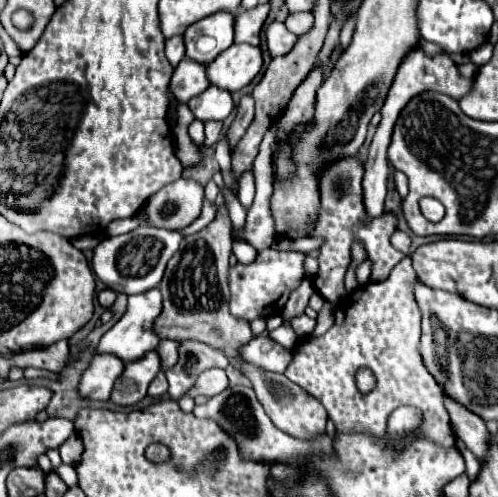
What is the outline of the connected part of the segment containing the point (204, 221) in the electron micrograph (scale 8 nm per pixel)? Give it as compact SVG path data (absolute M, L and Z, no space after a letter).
M205 198L203 209L198 219L196 219L194 223L190 223L190 225L188 225L186 229L178 229L178 233L182 233L182 237L184 237L184 235L192 235L192 233L198 233L213 221L213 219L215 218L215 213L215 204L210 203Z

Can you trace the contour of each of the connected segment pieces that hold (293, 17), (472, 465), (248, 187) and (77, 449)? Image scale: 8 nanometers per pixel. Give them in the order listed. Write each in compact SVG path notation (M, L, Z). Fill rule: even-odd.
M288 13L284 25L294 33L294 35L304 35L312 27L312 15L310 13Z
M466 451L466 453L462 453L464 455L464 461L466 461L466 475L468 475L468 479L470 481L476 481L476 477L478 477L478 473L480 473L480 463L478 463L478 459L470 453L470 451Z
M246 171L240 179L240 187L238 187L238 199L242 203L242 207L248 211L254 199L254 175L250 171Z
M73 433L60 447L58 447L60 457L66 465L78 465L80 455L84 451L83 443L80 437Z

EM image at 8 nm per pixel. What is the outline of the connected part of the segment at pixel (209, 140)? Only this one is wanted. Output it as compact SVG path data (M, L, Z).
M206 121L206 147L208 145L214 145L218 139L220 139L220 133L222 133L222 121Z

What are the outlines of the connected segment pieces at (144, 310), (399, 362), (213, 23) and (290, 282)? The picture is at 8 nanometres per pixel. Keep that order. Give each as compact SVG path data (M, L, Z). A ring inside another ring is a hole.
M158 288L150 289L146 293L130 295L128 297L128 311L122 315L122 319L112 329L108 329L102 335L100 343L96 345L96 353L116 355L124 363L142 359L142 355L146 355L148 351L152 351L158 345L158 341L160 341L156 337L156 333L152 331L152 321L158 317L160 311L162 311L162 295L160 295Z
M404 257L390 273L390 277L382 283L364 283L362 287L354 289L352 293L346 293L342 301L338 301L338 313L336 323L330 327L328 333L322 337L302 337L298 345L292 351L292 361L286 369L286 377L306 389L312 397L320 399L320 403L326 407L328 417L334 421L336 429L342 433L366 433L370 437L386 439L388 437L388 417L396 407L412 405L422 411L422 423L420 423L420 435L424 439L434 441L436 445L442 445L446 449L454 447L454 431L450 425L450 415L444 407L444 397L438 387L438 383L432 379L432 375L426 371L422 357L418 353L418 341L420 341L420 319L422 313L418 309L418 301L414 301L414 285L418 283L418 277L414 273L410 257ZM358 369L370 369L376 377L376 387L370 393L362 393L356 387L356 371Z
M220 11L220 13L214 13L210 17L204 17L200 21L196 21L194 25L190 25L184 33L184 45L186 45L186 57L190 57L192 61L198 61L202 65L208 65L210 61L216 59L216 55L220 55L222 51L226 51L232 43L234 43L234 15L232 13L226 13L226 11ZM202 35L208 35L208 37L214 37L218 41L216 49L212 53L198 53L194 43L198 37Z
M264 249L264 251L258 251L256 259L250 265L242 265L242 263L232 265L228 275L230 313L244 321L254 321L260 317L268 319L268 317L280 315L288 295L304 279L304 267L302 267L304 257L306 257L304 253L296 253L296 251Z

